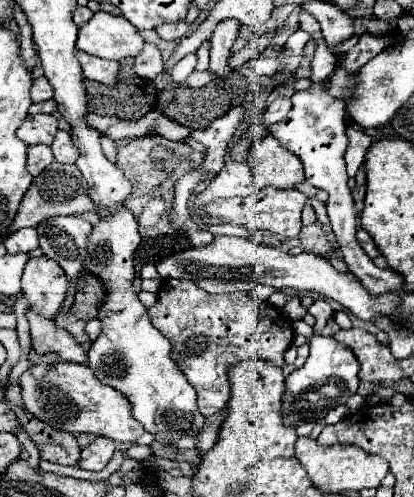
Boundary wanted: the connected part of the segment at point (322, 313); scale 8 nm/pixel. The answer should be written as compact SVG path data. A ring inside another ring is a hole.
M317 299L308 308L308 312L316 319L316 324L313 326L313 330L319 332L319 330L323 330L323 326L325 326L327 320L334 311L325 299Z

